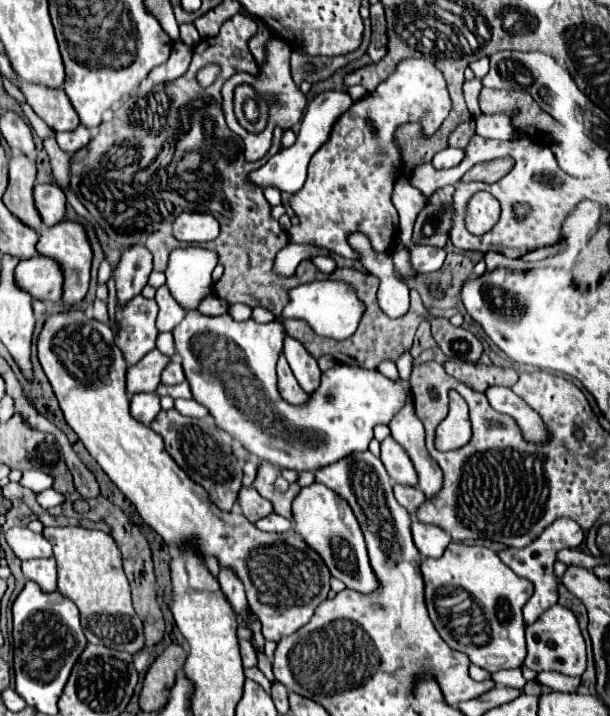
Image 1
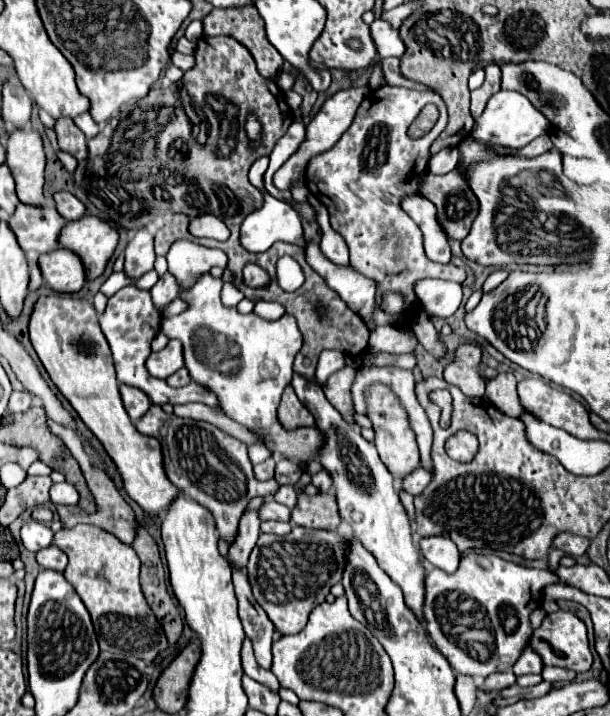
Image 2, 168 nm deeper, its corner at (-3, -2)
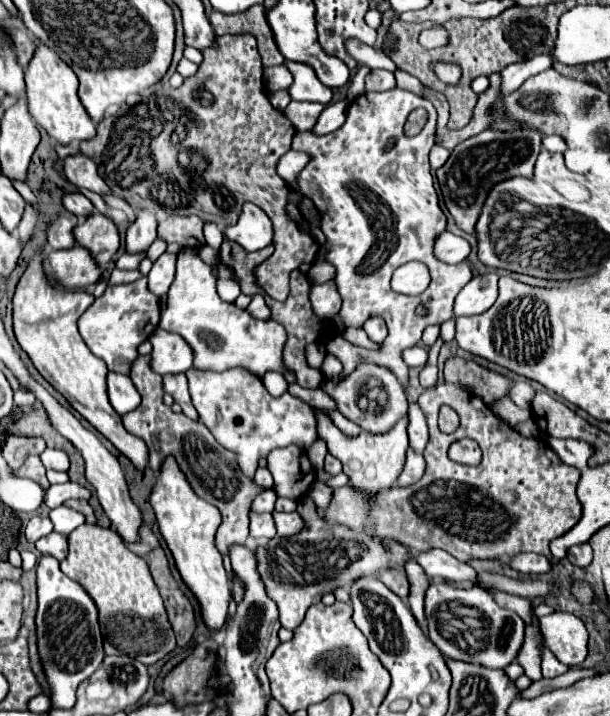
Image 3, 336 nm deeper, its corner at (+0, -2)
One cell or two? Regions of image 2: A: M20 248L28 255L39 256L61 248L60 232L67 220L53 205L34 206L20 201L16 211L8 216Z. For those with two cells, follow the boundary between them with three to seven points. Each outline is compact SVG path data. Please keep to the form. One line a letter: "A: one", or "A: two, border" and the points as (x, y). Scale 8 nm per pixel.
A: one

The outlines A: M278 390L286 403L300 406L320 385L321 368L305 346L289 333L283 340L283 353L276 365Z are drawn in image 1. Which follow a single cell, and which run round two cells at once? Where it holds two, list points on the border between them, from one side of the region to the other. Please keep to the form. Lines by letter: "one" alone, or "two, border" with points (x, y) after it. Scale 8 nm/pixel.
A: two, border (282, 353), (297, 383), (309, 395)

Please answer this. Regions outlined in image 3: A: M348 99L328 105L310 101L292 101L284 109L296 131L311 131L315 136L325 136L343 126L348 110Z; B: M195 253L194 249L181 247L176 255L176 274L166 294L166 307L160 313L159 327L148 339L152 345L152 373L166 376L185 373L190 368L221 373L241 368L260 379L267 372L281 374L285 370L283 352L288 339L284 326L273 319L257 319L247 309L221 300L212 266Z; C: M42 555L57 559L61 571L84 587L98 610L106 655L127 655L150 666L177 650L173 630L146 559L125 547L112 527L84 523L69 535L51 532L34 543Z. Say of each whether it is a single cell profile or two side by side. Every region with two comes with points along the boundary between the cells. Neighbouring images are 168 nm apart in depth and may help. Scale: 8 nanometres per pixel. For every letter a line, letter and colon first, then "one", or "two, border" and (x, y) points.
A: two, border (325, 105), (312, 125), (311, 130)
B: two, border (158, 327), (175, 332), (189, 346), (192, 352), (192, 367)
C: two, border (68, 535), (67, 552), (61, 562)

